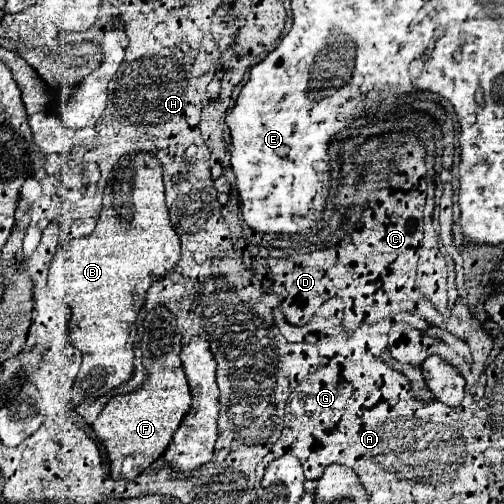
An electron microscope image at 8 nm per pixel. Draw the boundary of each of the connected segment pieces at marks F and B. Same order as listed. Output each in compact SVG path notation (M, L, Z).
M158 306L144 318L144 336L140 340L142 364L146 368L146 380L142 388L130 394L118 394L110 398L92 424L96 436L106 446L110 460L110 474L114 480L134 480L154 460L158 460L168 448L182 416L190 408L190 388L180 362L180 330L176 316Z
M130 152L124 154L104 188L104 206L100 210L96 228L92 234L70 240L64 256L68 264L68 306L72 312L70 336L72 344L82 352L82 366L72 388L72 402L92 402L104 396L108 390L124 384L134 372L134 350L132 342L136 336L136 316L142 308L148 286L162 278L166 272L172 272L180 258L180 240L170 224L170 214L164 202L164 184L162 184L162 166L150 152Z

